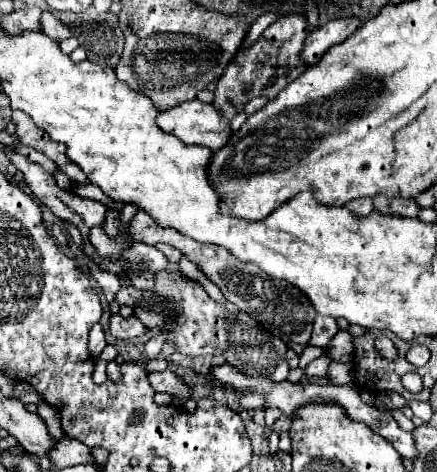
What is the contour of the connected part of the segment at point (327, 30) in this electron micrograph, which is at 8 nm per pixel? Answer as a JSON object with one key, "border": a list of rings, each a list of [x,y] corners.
{"border":[[[339,18],[339,20],[327,22],[325,26],[319,26],[317,30],[313,30],[307,36],[305,48],[303,48],[303,58],[309,64],[315,64],[327,48],[331,48],[333,44],[349,38],[351,32],[355,32],[355,28],[359,24],[361,24],[359,18]]]}

